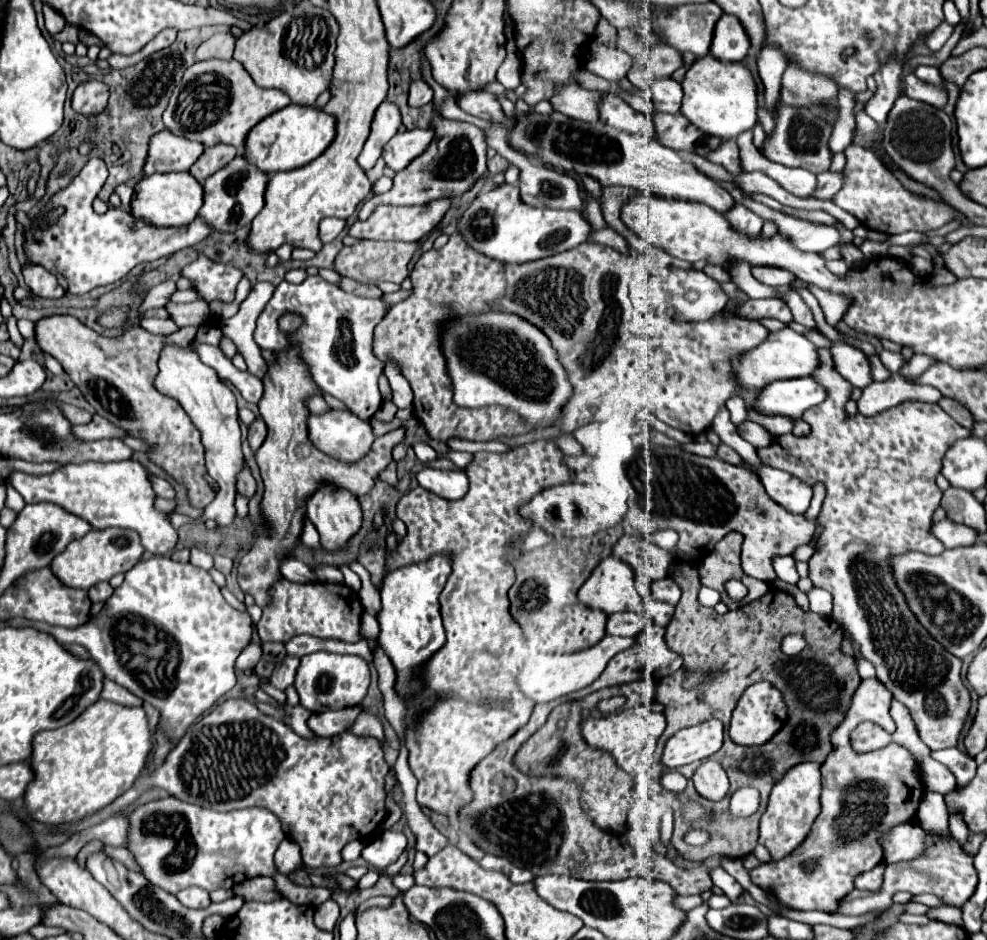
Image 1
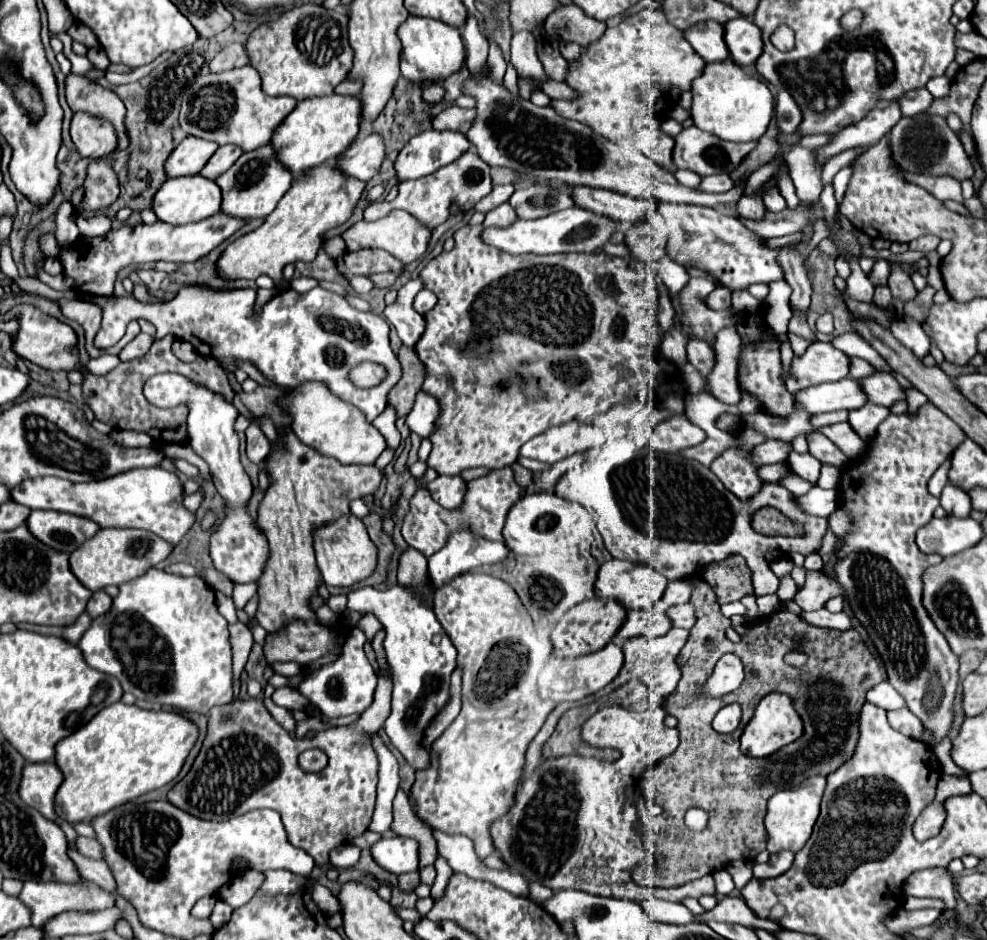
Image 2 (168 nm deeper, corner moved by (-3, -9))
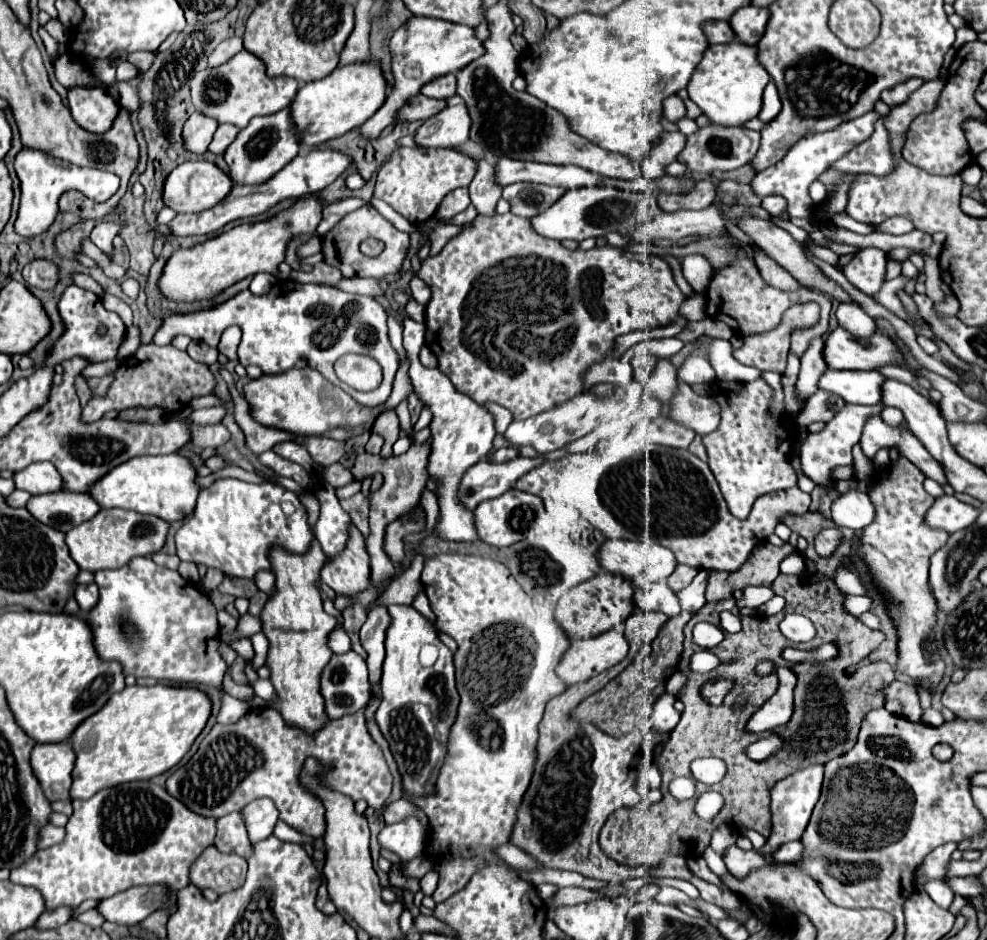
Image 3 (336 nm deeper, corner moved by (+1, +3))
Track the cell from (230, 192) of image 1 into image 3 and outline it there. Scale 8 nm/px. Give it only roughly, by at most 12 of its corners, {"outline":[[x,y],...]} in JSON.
{"outline":[[291,107],[253,117],[225,151],[235,183],[259,185],[299,151]]}

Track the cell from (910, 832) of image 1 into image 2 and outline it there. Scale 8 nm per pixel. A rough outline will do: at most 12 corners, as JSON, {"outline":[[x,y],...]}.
{"outline":[[947,868],[915,871],[905,881],[905,895],[937,898],[956,907]]}

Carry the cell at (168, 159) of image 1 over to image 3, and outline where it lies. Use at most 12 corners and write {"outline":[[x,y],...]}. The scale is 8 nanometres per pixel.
{"outline":[[193,113],[183,129],[185,149],[205,153],[219,123]]}

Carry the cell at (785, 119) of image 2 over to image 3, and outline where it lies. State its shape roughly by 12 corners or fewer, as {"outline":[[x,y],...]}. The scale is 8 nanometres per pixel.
{"outline":[[771,81],[765,87],[759,119],[769,123],[781,111],[777,87]]}

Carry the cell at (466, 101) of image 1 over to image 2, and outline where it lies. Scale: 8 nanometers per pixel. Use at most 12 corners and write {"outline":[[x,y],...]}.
{"outline":[[449,105],[433,117],[433,129],[467,133],[475,109]]}

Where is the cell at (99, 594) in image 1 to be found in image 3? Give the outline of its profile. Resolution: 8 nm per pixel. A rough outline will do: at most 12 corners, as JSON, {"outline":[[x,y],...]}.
{"outline":[[95,583],[77,585],[75,599],[87,613],[99,599]]}

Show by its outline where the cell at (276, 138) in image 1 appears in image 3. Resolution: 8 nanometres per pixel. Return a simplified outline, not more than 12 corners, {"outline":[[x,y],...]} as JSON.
{"outline":[[379,61],[337,67],[299,89],[301,143],[359,129],[387,99]]}

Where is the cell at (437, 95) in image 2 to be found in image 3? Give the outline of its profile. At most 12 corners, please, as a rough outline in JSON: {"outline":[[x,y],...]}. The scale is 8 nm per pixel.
{"outline":[[455,75],[437,77],[421,87],[433,99],[455,95]]}

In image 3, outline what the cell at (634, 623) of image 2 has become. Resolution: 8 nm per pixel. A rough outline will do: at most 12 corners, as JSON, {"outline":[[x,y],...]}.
{"outline":[[667,583],[637,589],[643,611],[681,613],[681,603]]}

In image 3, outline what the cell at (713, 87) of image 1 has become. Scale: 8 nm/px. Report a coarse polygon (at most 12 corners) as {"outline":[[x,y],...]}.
{"outline":[[711,45],[687,91],[713,123],[759,115],[757,47]]}

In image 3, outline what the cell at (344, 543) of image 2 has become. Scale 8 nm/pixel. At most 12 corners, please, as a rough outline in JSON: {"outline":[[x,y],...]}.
{"outline":[[355,529],[349,547],[321,569],[337,595],[369,587],[365,537]]}

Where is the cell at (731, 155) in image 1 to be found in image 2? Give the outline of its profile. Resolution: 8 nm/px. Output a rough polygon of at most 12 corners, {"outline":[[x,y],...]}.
{"outline":[[709,175],[699,185],[701,191],[723,193],[733,187],[731,175]]}

